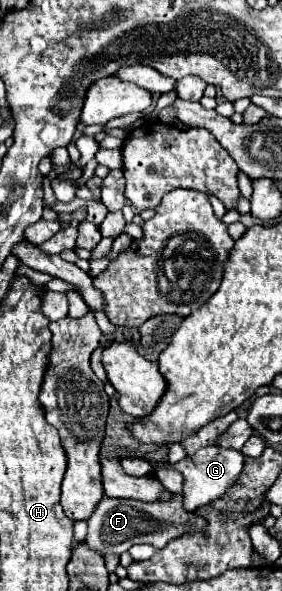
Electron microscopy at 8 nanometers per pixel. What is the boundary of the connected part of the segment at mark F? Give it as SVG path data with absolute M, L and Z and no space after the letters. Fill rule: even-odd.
M181 493L173 495L171 501L155 501L155 503L143 503L137 499L113 499L105 495L87 523L89 523L87 543L93 549L101 551L103 555L109 553L121 555L137 543L147 543L153 545L155 549L163 549L171 539L177 539L185 533L201 533L207 527L207 519L203 519L203 515L199 515L197 511L187 513L187 509L183 509Z

